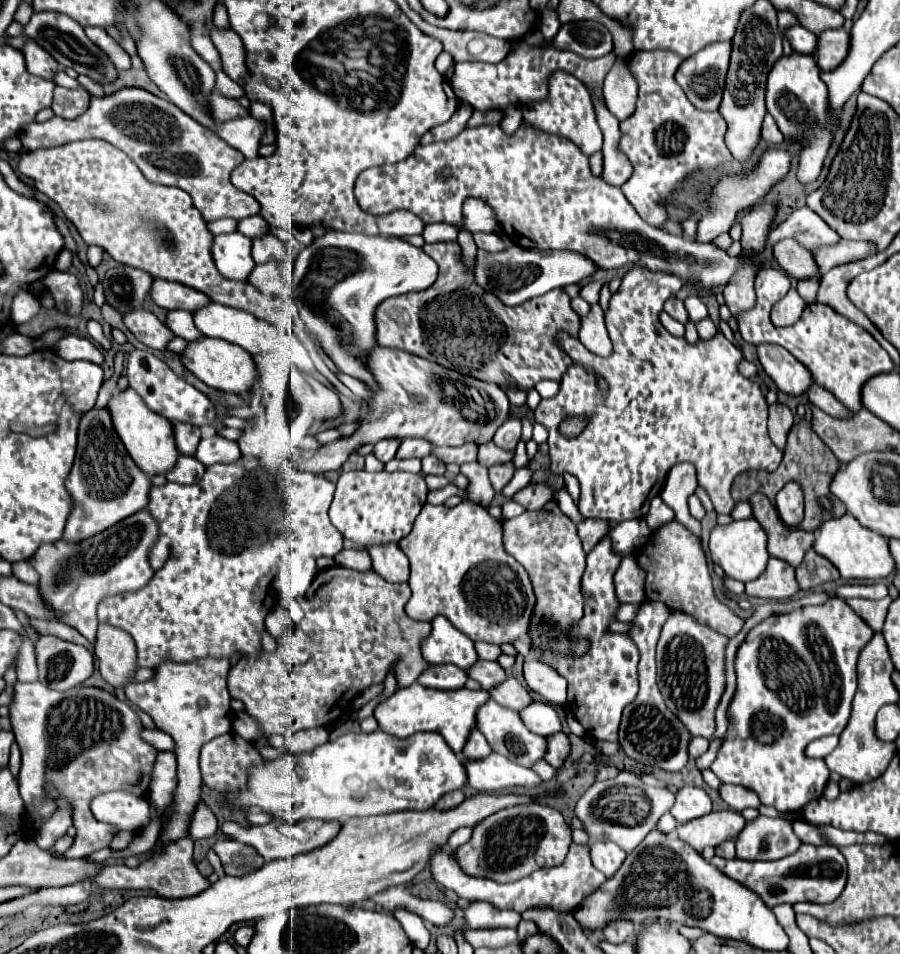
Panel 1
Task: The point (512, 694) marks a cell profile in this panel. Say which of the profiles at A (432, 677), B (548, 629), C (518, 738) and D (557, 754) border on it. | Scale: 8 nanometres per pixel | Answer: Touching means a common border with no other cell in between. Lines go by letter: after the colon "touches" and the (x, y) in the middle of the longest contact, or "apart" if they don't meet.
A: apart
B: apart
C: touches (502, 705)
D: apart

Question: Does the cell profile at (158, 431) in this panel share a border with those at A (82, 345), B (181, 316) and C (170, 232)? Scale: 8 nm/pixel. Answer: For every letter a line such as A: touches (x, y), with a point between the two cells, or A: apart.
A: apart
B: apart
C: apart

